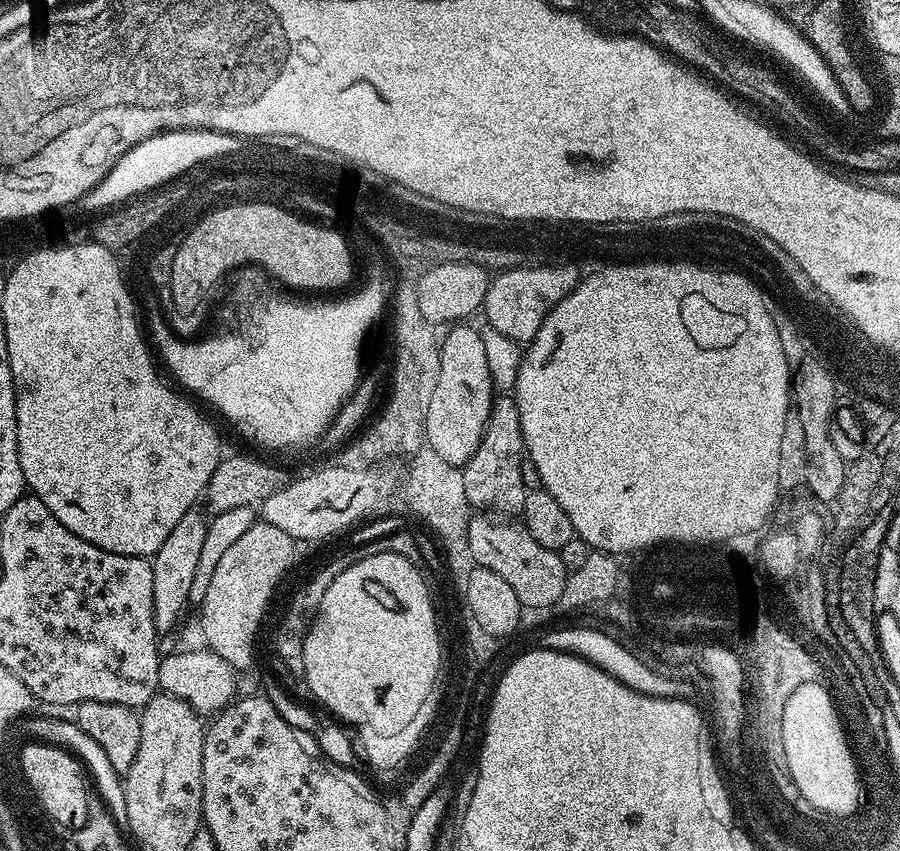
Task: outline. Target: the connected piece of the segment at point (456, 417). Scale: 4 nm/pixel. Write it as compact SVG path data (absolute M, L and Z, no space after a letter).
M460 322L448 330L440 348L438 347L440 358L438 378L430 385L424 405L424 438L427 447L432 448L434 454L438 454L445 462L463 466L468 463L474 450L478 450L478 442L482 442L482 434L486 430L486 422L492 409L494 385L490 378L490 362L486 358L486 342L481 329L471 328L468 322Z

